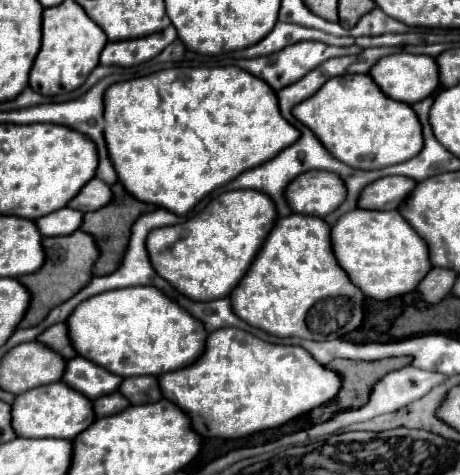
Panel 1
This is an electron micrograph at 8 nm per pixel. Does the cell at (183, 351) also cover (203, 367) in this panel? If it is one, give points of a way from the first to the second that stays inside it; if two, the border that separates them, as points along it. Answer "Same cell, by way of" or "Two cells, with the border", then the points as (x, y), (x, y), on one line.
Two cells, with the border (157, 377), (187, 367), (187, 365), (191, 365), (193, 361), (196, 361), (205, 348), (205, 339), (208, 334)

